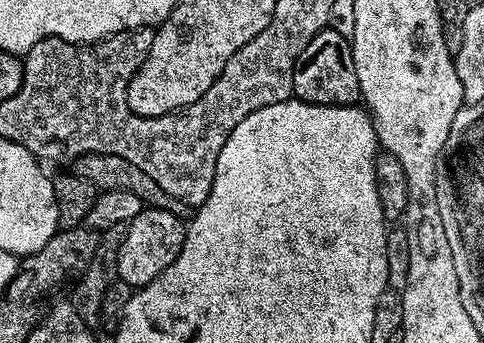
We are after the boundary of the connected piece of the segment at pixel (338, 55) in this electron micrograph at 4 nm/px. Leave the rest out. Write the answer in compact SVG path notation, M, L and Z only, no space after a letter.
M326 28L306 44L306 52L296 61L294 80L292 81L293 95L299 101L308 102L311 106L350 106L361 101L358 88L358 72L354 72L354 56L352 44L347 33L339 34L333 28Z

